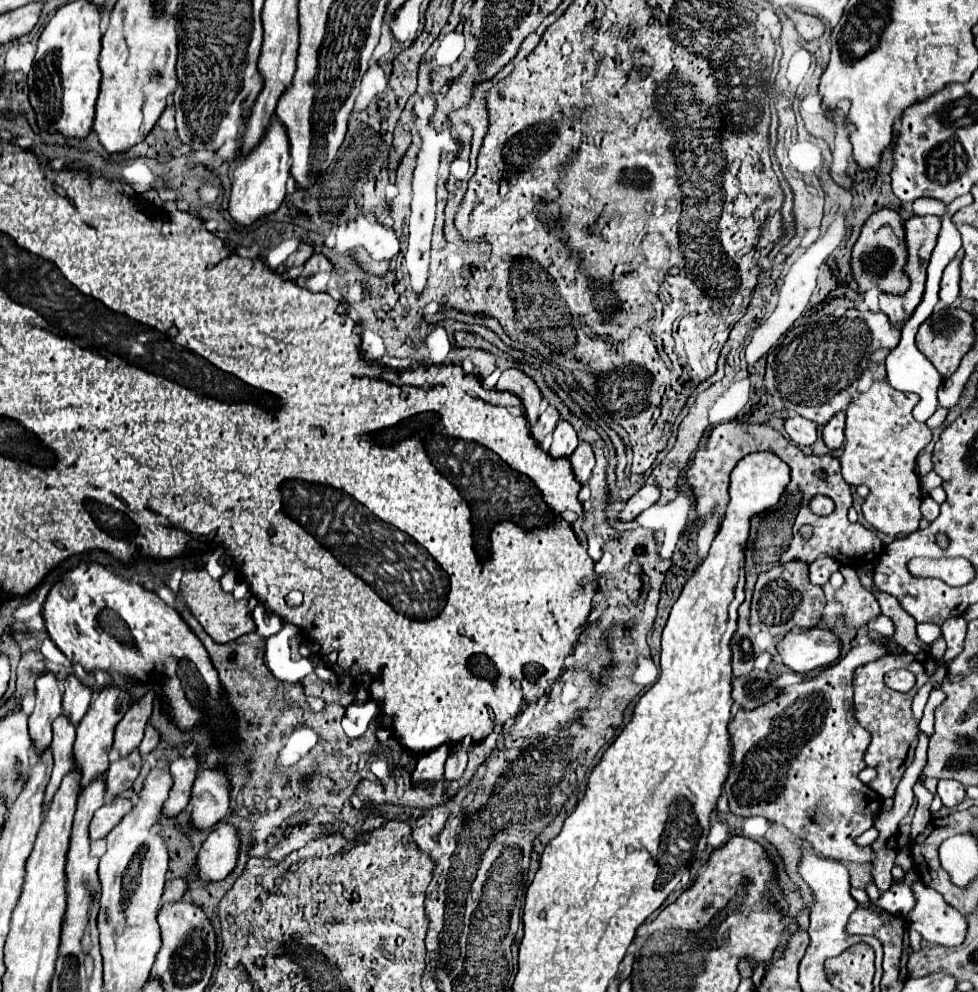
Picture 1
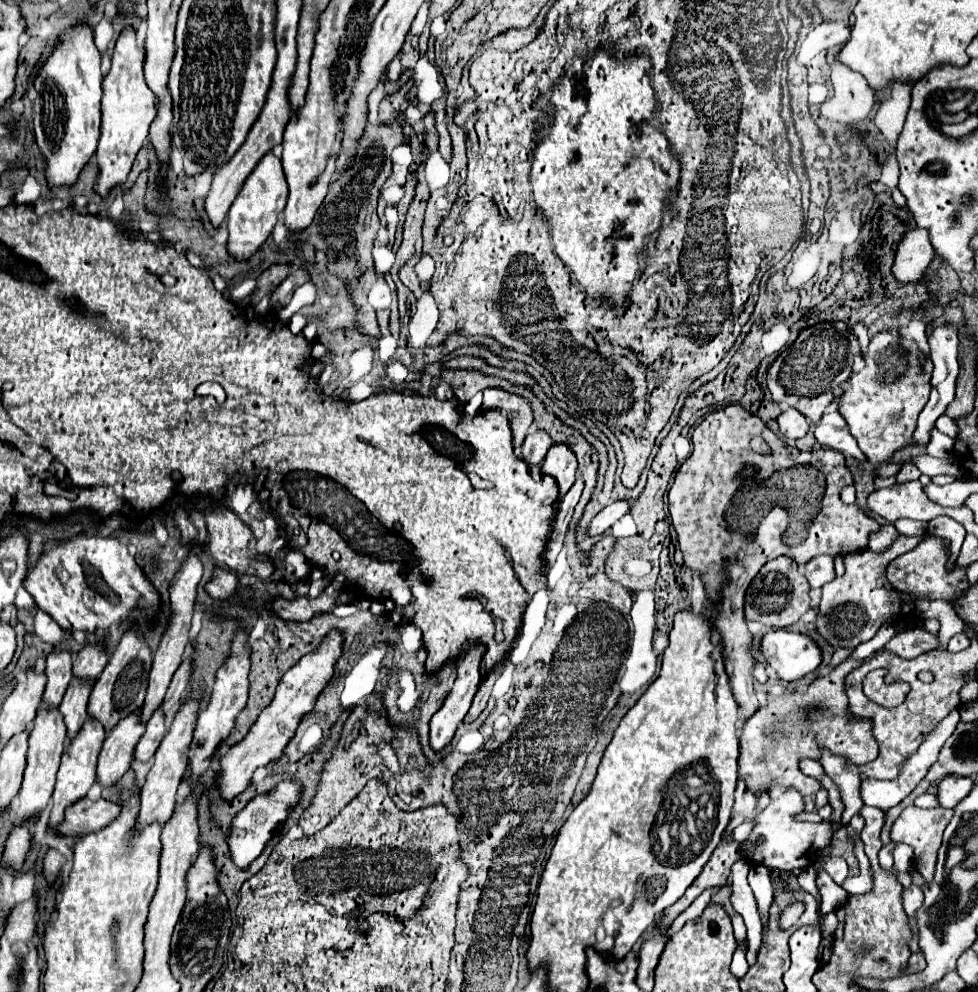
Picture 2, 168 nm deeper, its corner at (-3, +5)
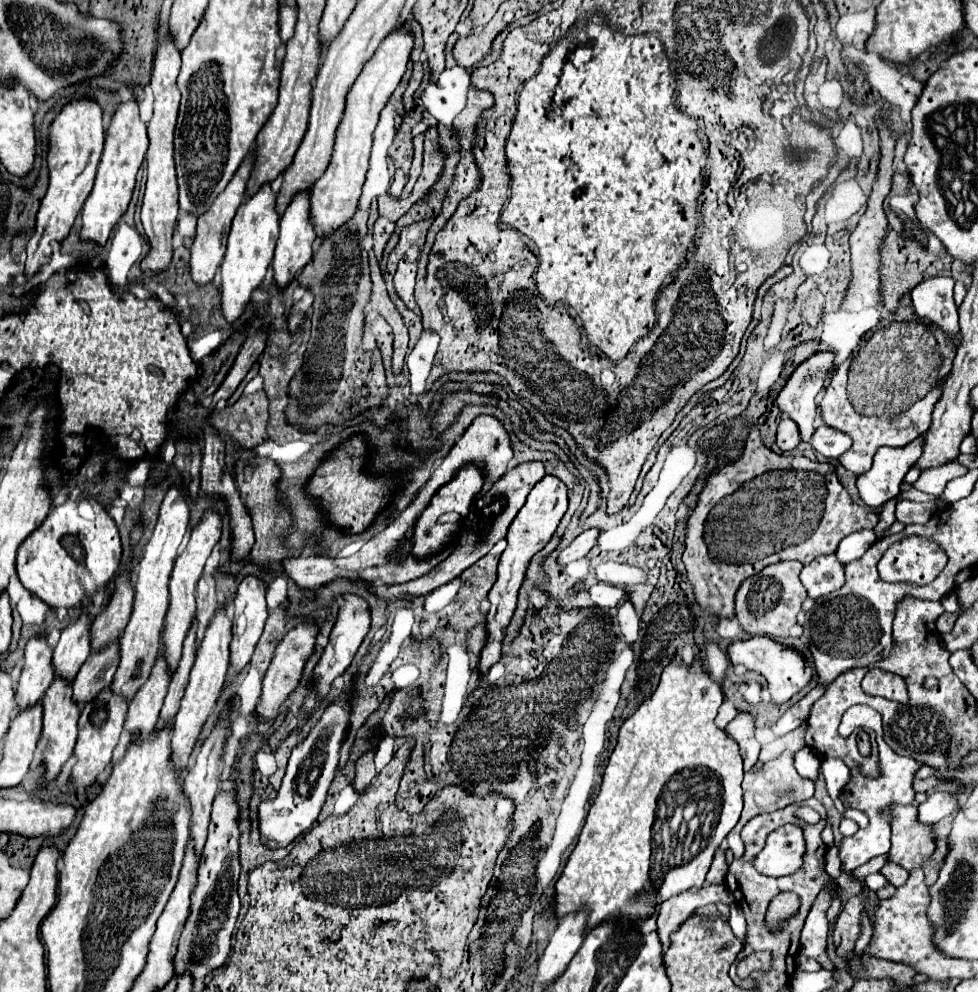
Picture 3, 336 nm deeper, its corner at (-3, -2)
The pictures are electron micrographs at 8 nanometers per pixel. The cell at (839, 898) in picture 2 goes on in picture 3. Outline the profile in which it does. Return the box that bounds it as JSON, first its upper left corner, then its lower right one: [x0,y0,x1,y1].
[796,746,820,778]

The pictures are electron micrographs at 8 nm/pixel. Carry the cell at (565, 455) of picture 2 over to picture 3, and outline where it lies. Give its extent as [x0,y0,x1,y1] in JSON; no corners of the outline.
[480,474,568,674]

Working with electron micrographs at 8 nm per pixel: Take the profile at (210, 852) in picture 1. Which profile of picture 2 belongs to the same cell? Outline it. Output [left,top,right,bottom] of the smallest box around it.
[226,779,302,869]

